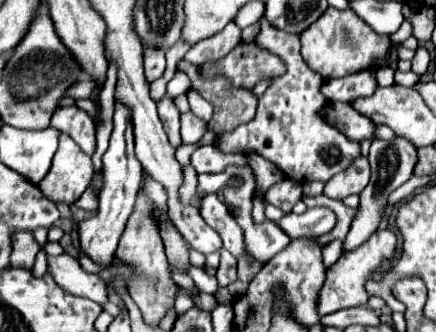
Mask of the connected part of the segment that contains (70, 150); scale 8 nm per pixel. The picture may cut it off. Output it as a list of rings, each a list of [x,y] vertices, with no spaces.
[[[59,136],[59,148],[53,158],[53,166],[39,188],[53,202],[73,204],[73,194],[83,194],[93,178],[93,162],[83,154],[77,144],[67,136]]]

